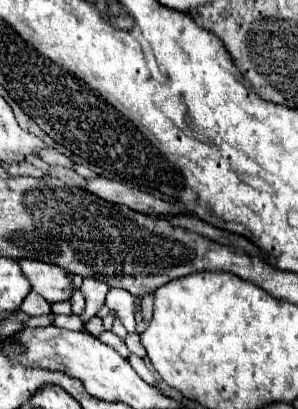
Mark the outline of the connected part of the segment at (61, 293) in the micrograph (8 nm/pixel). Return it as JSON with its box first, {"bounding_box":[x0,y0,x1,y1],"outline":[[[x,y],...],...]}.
{"bounding_box":[19,260,71,302],"outline":[[[19,260],[23,276],[29,280],[31,290],[41,294],[47,302],[63,302],[71,298],[69,278],[63,268],[39,260]]]}

